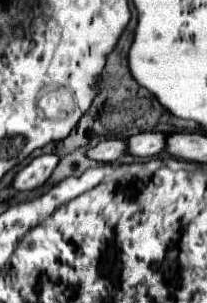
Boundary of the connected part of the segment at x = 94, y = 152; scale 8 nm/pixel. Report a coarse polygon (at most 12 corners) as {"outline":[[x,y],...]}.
{"outline":[[106,140],[86,152],[98,162],[126,154],[126,140]]}

